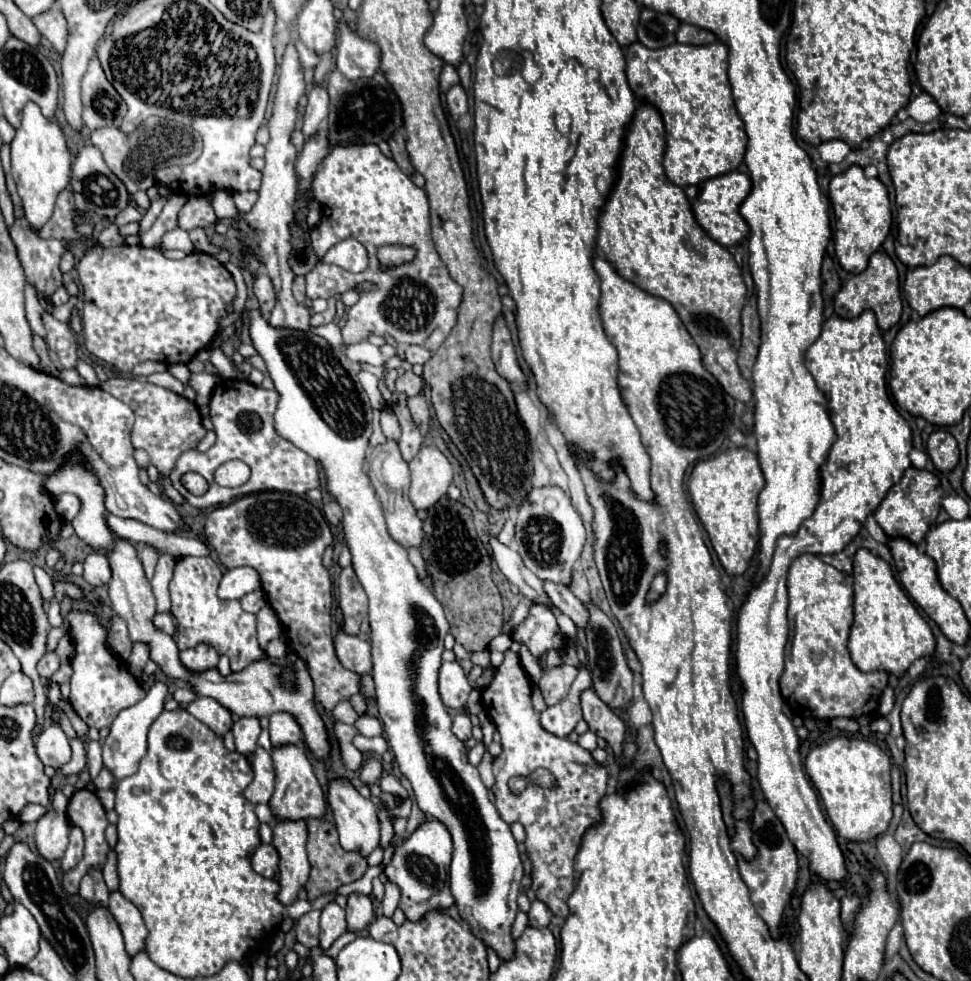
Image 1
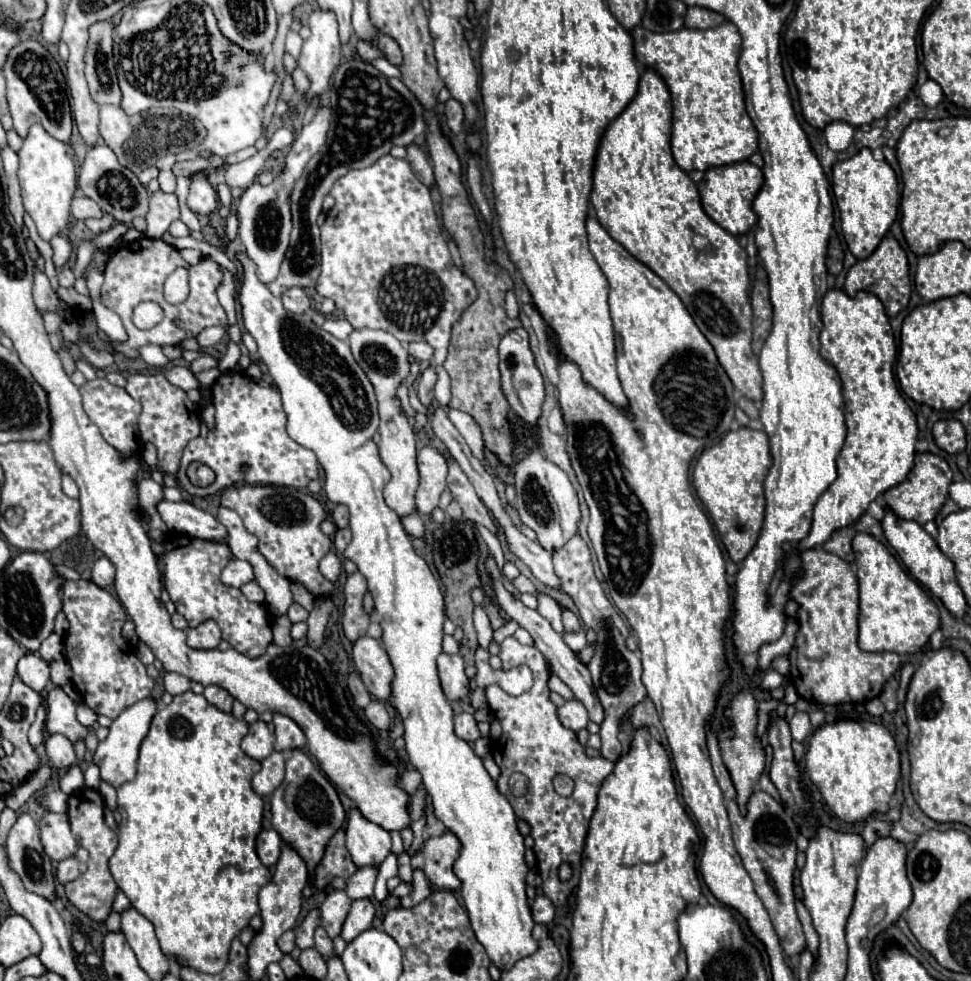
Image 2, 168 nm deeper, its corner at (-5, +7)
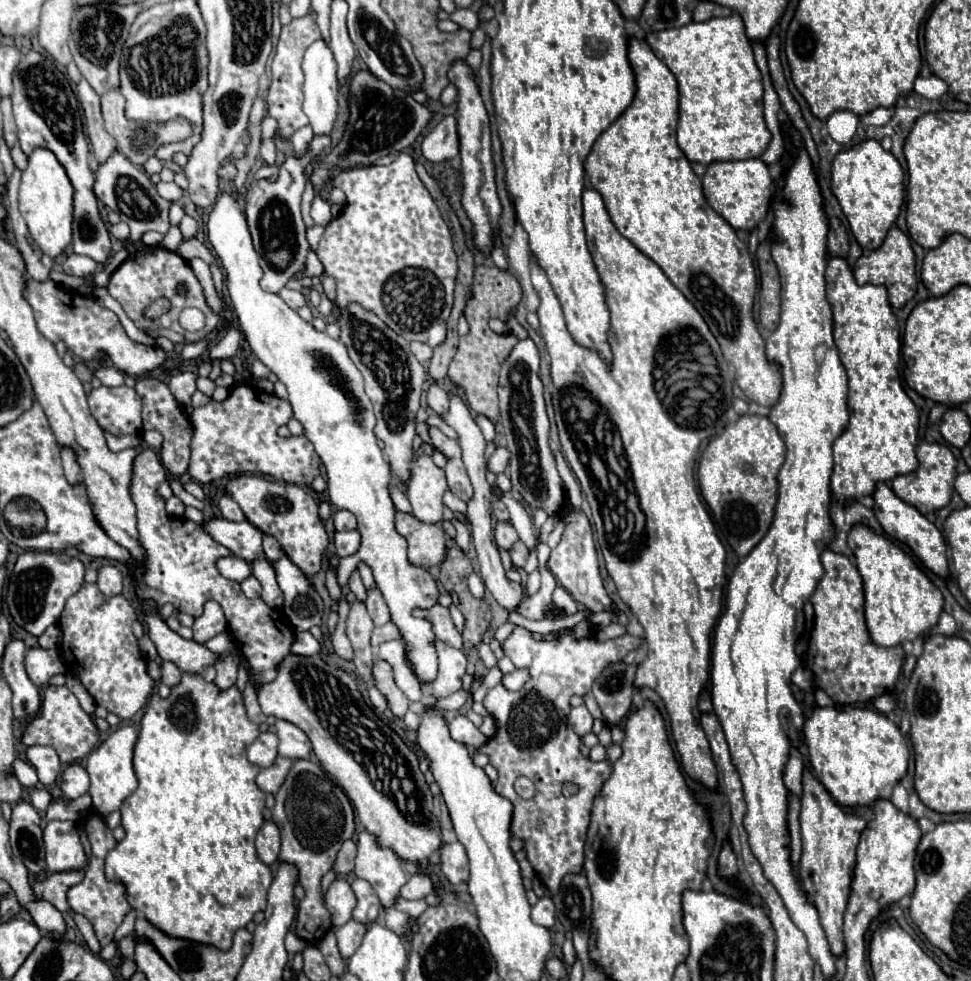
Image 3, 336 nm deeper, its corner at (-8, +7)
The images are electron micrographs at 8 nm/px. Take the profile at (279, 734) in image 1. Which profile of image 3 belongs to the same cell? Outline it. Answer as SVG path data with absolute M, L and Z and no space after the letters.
M278 719L276 721L276 735L280 739L278 753L282 757L288 757L292 761L296 759L308 759L310 757L310 741L302 729L296 725Z

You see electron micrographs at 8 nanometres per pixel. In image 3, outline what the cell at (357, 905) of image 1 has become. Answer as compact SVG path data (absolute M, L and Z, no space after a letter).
M348 921L344 927L338 927L334 931L334 935L338 939L338 949L340 949L340 955L344 961L348 961L360 947L364 931L366 931L366 925L356 923L356 921Z

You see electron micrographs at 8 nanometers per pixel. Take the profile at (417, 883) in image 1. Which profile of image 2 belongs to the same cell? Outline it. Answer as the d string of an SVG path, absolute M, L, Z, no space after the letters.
M445 831L439 837L429 837L423 847L411 857L411 867L421 869L429 883L439 889L449 889L455 883L453 863L459 855L461 843L451 833Z

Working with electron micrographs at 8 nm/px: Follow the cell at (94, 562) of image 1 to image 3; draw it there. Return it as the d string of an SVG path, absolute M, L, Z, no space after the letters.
M104 565L98 571L98 587L104 595L120 595L124 587L124 577L114 565Z

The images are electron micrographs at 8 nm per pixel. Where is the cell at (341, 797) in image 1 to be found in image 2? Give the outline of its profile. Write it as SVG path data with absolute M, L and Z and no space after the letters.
M357 807L347 815L347 849L357 867L379 865L391 851L391 835L381 825L367 821Z

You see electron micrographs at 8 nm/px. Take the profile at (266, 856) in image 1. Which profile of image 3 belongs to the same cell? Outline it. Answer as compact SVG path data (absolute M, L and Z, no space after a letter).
M266 821L256 837L256 851L258 857L266 863L272 865L278 861L278 853L280 853L280 829L276 827L274 821Z

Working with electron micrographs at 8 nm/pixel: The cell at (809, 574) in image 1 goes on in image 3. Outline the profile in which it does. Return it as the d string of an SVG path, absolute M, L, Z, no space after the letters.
M826 549L822 553L822 565L824 577L810 599L814 605L814 629L802 661L810 661L818 687L836 703L866 703L892 693L906 657L902 645L880 647L870 641L864 621L862 577L850 559Z

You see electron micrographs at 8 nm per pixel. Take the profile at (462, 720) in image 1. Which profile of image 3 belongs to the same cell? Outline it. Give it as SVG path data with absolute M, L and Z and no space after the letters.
M464 715L452 717L448 721L448 729L450 729L450 737L454 741L466 745L466 747L474 747L476 749L476 747L484 745L484 741L486 741L486 737L478 731L478 727L472 721L468 721Z

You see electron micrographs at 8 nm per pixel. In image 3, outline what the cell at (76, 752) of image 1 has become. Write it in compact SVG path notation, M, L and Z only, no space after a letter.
M50 821L44 829L44 843L46 843L46 869L50 873L86 869L88 859L80 843L76 823Z

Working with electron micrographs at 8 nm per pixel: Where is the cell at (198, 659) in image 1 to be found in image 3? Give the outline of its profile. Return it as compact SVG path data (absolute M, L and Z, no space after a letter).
M206 601L204 613L194 619L192 631L194 631L194 639L198 643L204 643L204 641L212 639L214 635L226 631L226 617L224 617L222 607L216 601Z

